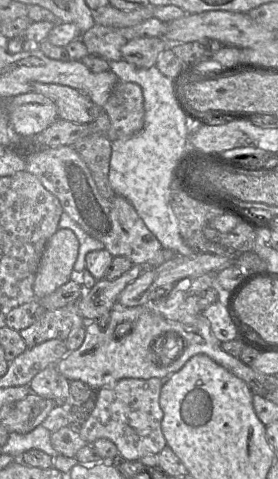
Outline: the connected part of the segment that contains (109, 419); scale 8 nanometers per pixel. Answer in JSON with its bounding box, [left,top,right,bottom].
[79,378,166,460]

